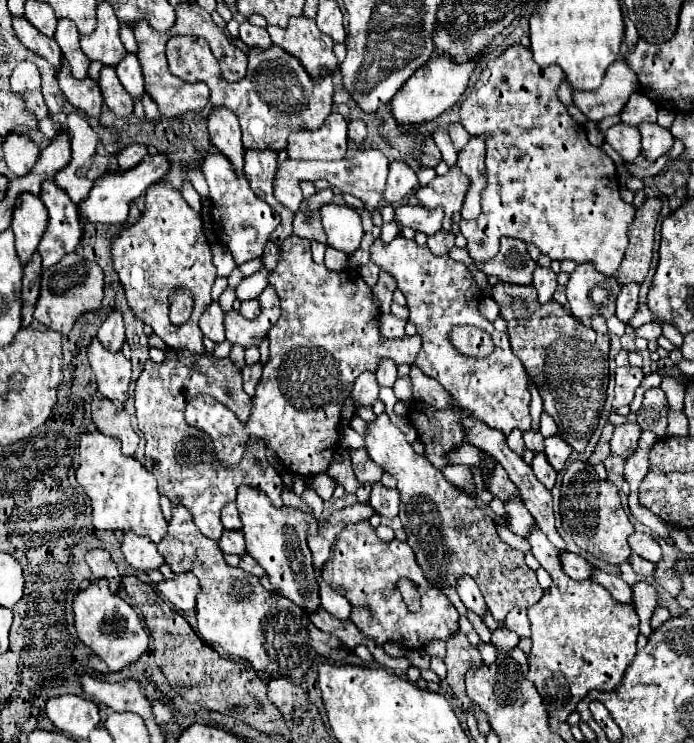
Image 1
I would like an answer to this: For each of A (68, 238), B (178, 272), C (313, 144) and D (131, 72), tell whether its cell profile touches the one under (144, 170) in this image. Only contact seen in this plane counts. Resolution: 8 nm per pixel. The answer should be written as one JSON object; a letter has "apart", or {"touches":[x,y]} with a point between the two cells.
{"A":{"touches":[78,214]},"B":{"touches":[150,185]},"C":"apart","D":"apart"}

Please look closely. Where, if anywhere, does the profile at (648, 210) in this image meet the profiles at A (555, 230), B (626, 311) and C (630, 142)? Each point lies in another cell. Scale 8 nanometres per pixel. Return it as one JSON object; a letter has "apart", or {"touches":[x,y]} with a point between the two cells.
{"A":{"touches":[628,242]},"B":{"touches":[630,281]},"C":"apart"}

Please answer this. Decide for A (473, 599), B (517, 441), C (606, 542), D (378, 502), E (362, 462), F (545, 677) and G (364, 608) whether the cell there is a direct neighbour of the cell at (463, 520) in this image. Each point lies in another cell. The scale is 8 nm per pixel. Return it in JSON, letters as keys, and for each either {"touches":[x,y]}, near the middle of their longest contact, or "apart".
{"A":{"touches":[476,583]},"B":"apart","C":"apart","D":{"touches":[399,500]},"E":{"touches":[373,461]},"F":{"touches":[537,601]},"G":{"touches":[420,566]}}

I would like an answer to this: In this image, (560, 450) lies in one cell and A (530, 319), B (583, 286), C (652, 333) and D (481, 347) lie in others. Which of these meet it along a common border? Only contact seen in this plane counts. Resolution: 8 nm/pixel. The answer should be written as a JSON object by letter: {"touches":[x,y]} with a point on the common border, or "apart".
{"A":{"touches":[565,441]},"B":"apart","C":"apart","D":"apart"}

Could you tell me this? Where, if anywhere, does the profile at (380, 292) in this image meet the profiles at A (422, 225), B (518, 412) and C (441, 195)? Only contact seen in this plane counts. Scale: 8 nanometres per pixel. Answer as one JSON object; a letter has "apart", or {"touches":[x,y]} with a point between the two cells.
{"A":"apart","B":{"touches":[391,276]},"C":"apart"}

